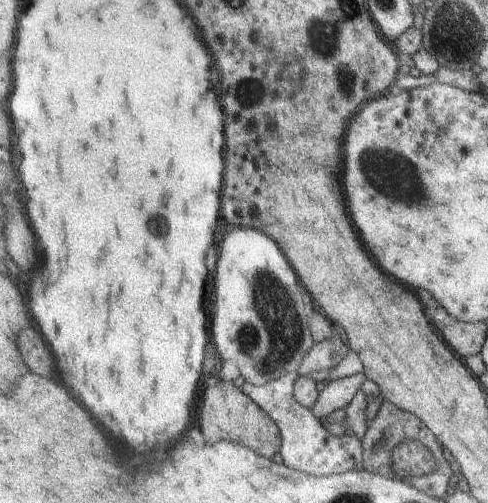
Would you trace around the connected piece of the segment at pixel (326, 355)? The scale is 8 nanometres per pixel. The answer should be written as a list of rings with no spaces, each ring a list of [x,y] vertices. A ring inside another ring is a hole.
[[[334,333],[331,338],[323,340],[323,342],[315,343],[313,350],[305,356],[305,362],[301,364],[301,368],[297,373],[301,377],[309,377],[313,372],[321,372],[321,370],[335,368],[335,366],[347,356],[349,348],[350,345],[345,344],[345,342]]]

